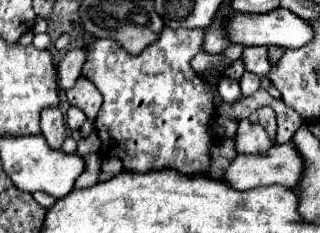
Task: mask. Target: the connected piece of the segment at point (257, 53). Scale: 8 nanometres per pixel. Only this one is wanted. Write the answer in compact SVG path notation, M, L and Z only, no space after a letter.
M247 47L243 51L245 69L251 73L257 73L261 77L267 77L271 71L271 63L267 57L267 47Z

